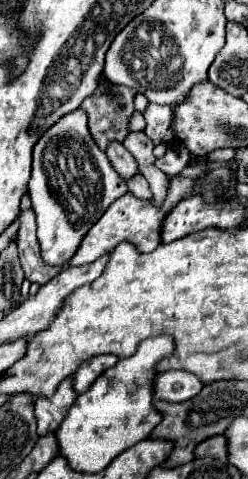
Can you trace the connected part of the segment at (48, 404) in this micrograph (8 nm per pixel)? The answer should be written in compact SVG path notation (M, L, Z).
M66 378L64 382L60 382L60 386L56 388L56 394L52 398L38 398L34 404L34 414L38 420L38 436L50 434L58 428L58 424L62 422L62 418L66 416L68 408L74 404L76 400L76 392L72 390L72 378Z

